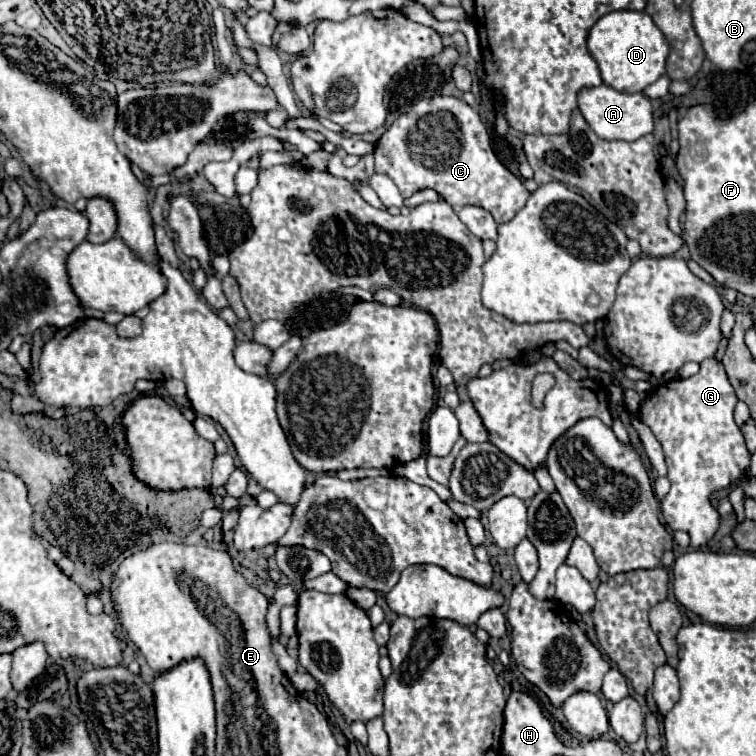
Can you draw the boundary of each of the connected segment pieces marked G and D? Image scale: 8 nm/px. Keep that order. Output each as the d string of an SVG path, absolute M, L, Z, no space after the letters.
M715 357L701 361L697 375L689 379L673 379L657 387L639 405L639 419L651 427L663 445L669 467L671 489L661 501L663 519L673 531L687 531L691 547L701 549L719 529L719 513L711 505L711 495L719 489L735 485L749 471L751 453L733 421L737 395L727 373Z
M613 11L603 15L589 31L587 47L597 61L603 83L621 93L639 93L665 75L669 45L653 19L641 11Z

